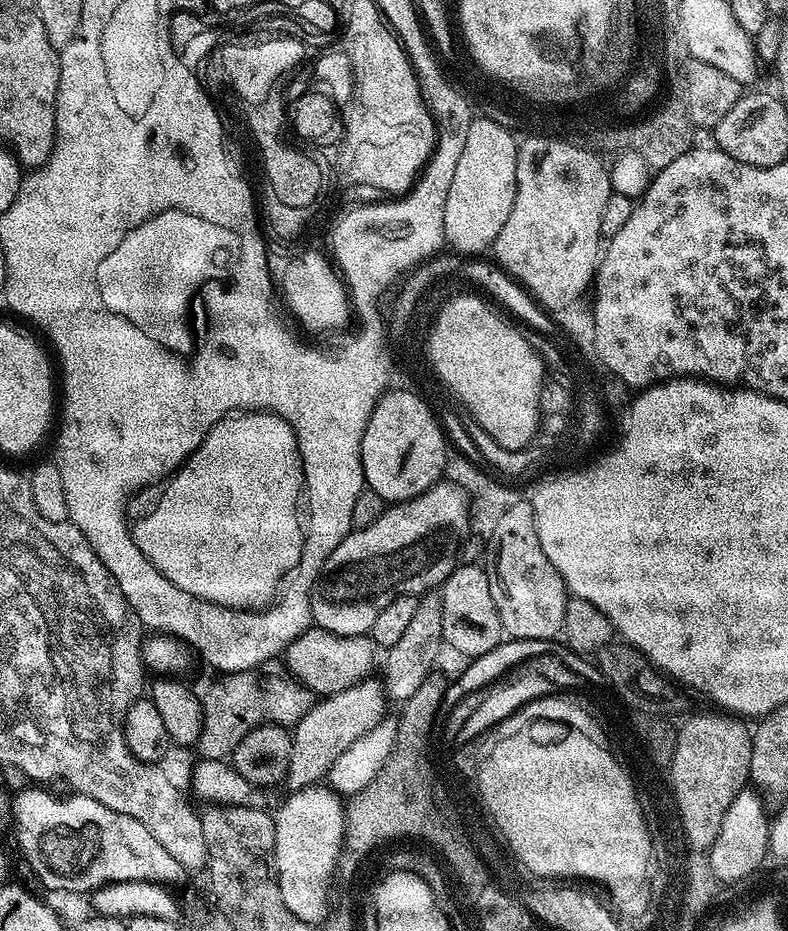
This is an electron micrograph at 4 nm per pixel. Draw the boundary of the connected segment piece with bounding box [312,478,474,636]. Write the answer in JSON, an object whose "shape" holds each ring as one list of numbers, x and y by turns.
{"shape":[[448,478,414,498,385,507,378,522,351,532,325,562,312,587,313,625,343,636,371,633,382,606,399,596,419,597,443,585,457,567,459,550,473,528,469,493]]}

